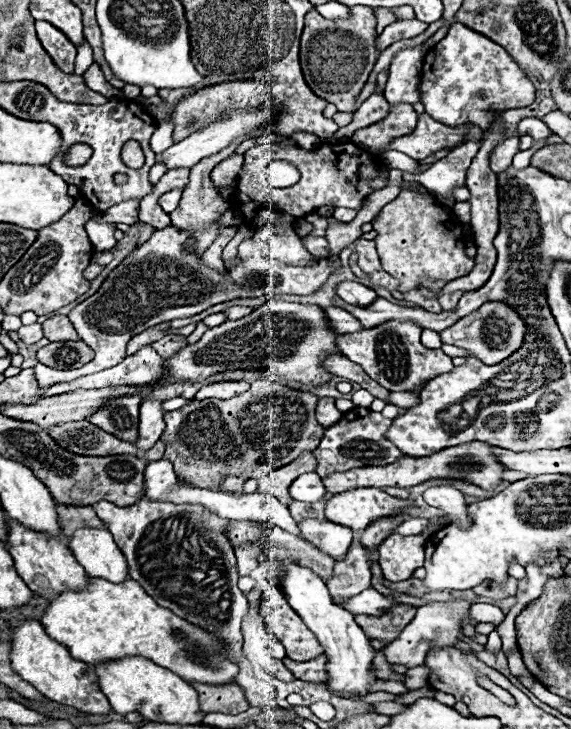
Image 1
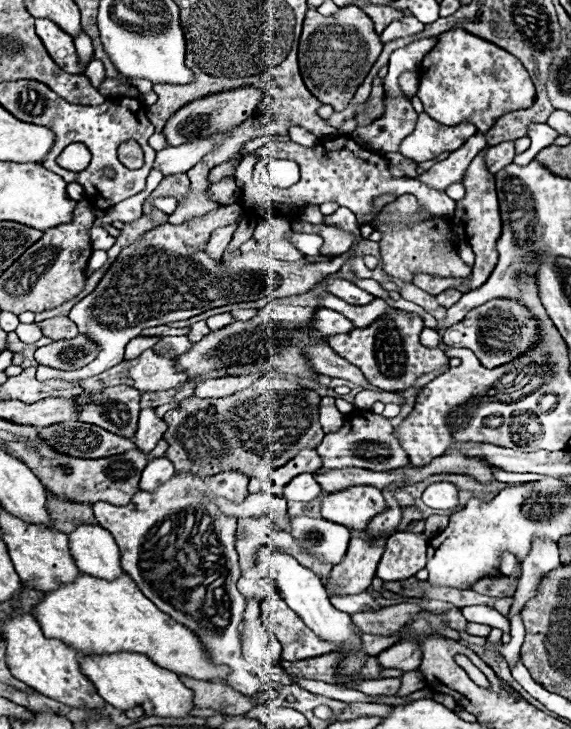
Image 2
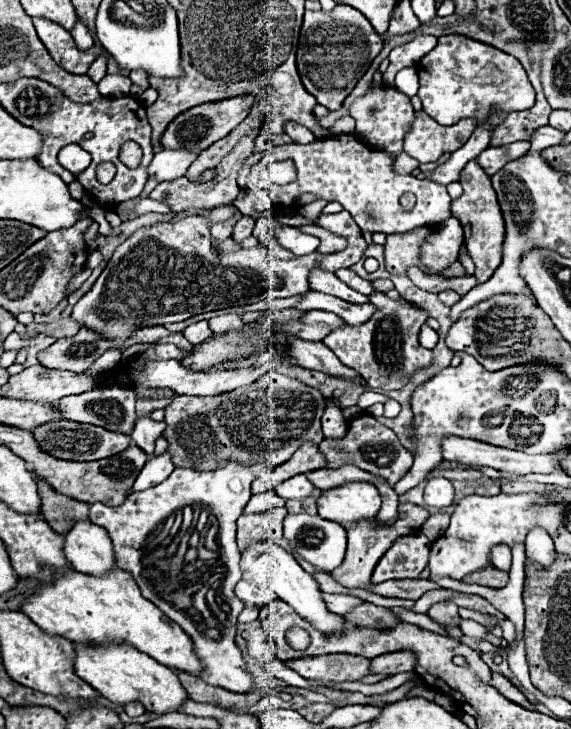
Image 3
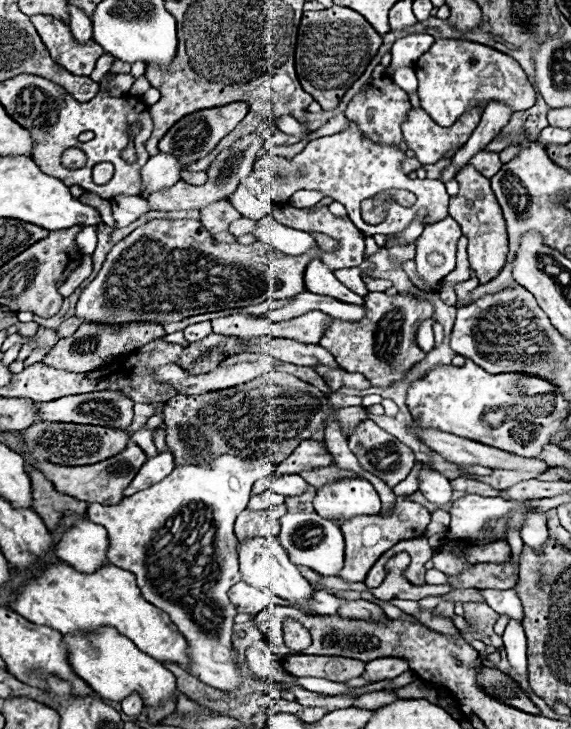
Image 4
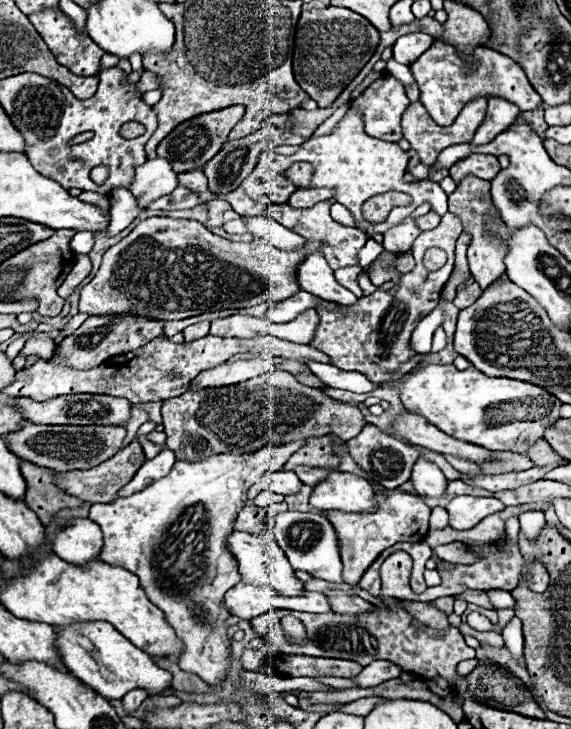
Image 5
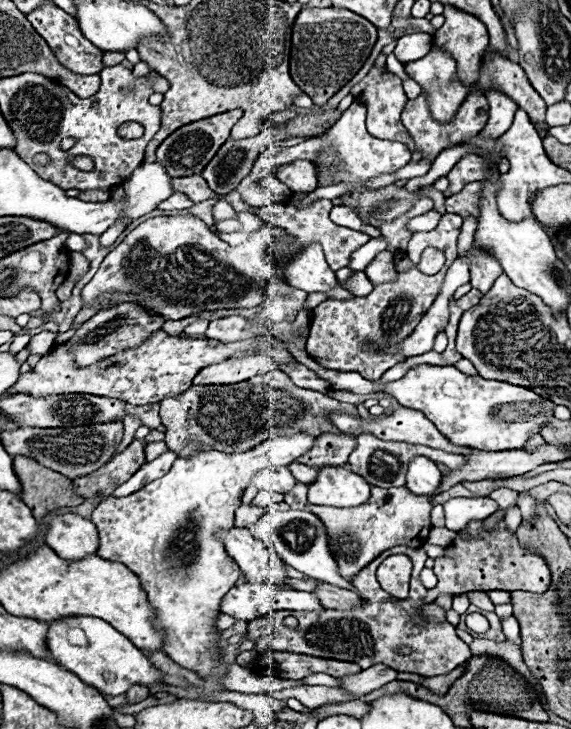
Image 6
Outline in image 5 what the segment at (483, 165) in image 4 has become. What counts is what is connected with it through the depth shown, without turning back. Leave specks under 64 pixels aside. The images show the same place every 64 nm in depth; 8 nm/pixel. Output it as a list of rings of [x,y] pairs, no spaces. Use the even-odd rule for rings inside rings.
[[[470,154],[464,160],[458,160],[452,168],[450,168],[450,176],[456,180],[456,184],[466,176],[466,174],[474,174],[480,176],[484,180],[492,180],[496,174],[500,172],[500,164],[496,156],[490,154]]]

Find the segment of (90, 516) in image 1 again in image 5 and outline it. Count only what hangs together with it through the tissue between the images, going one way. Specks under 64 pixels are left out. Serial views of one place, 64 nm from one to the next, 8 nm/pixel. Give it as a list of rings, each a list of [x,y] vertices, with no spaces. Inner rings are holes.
[[[22,460],[20,462],[22,476],[28,482],[26,490],[26,504],[38,514],[44,526],[52,522],[58,510],[64,508],[80,508],[84,502],[80,498],[68,496],[64,490],[60,490],[54,482],[54,474],[48,468],[36,466],[32,462]]]

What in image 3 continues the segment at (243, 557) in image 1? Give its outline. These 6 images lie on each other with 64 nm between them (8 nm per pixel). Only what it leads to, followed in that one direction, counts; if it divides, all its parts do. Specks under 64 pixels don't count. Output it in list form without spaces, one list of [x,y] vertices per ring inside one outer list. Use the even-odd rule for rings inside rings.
[[[278,510],[262,514],[242,514],[238,518],[238,548],[246,552],[256,540],[276,540],[282,536],[282,516]]]

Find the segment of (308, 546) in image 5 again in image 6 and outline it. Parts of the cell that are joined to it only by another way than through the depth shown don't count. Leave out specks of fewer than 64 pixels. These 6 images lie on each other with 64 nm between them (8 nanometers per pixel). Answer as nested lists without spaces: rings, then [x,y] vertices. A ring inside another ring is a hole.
[[[288,510],[288,512],[272,512],[272,514],[264,514],[252,534],[256,538],[260,538],[262,542],[272,542],[276,552],[280,554],[280,558],[300,570],[302,574],[306,574],[308,578],[314,578],[314,580],[320,580],[320,582],[328,582],[328,584],[334,584],[334,586],[340,586],[340,588],[348,588],[352,590],[352,584],[346,582],[340,574],[338,574],[338,564],[330,552],[330,546],[328,546],[328,534],[326,534],[326,528],[324,528],[324,522],[312,514],[312,512],[306,512],[306,510]]]

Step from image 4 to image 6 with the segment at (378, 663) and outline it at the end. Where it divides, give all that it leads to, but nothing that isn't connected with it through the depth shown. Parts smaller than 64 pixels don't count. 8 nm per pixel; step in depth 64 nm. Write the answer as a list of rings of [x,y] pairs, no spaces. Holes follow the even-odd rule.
[[[374,664],[358,674],[350,674],[350,676],[344,676],[340,678],[342,680],[342,688],[356,694],[356,696],[362,696],[362,694],[368,694],[376,688],[382,688],[384,684],[396,680],[398,672],[388,668],[386,664]]]

